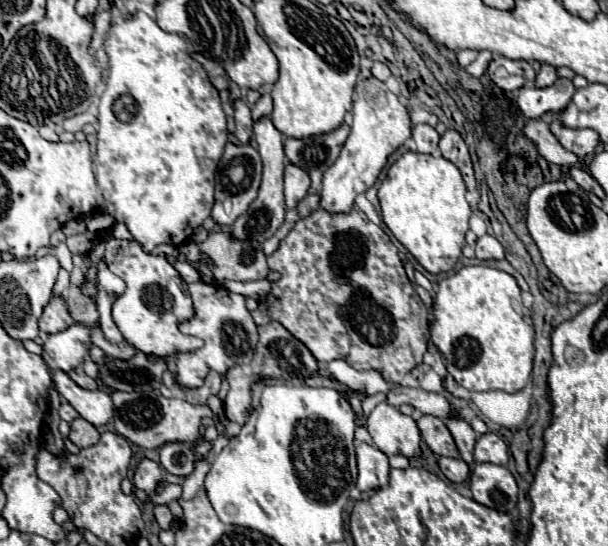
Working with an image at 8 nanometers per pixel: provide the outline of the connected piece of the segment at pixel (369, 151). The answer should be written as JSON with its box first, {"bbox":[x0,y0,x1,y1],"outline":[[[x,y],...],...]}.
{"bbox":[319,77,411,213],"outline":[[[375,77],[357,79],[357,99],[353,101],[351,133],[341,149],[339,159],[323,173],[323,187],[319,191],[319,205],[329,213],[349,213],[355,197],[365,193],[379,177],[389,155],[411,137],[409,111],[403,101],[393,95],[387,85]]]}

